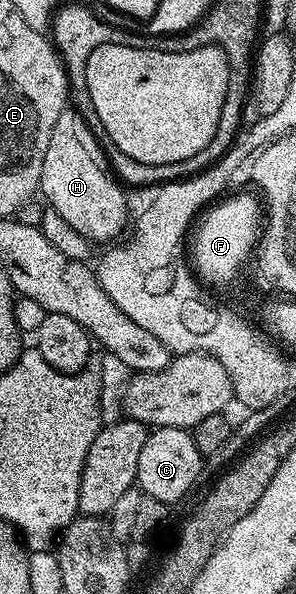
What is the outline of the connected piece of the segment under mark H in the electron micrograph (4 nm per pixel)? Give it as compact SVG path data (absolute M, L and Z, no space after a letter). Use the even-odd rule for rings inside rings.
M72 107L63 109L61 115L57 115L57 123L53 123L49 147L45 147L45 163L41 163L38 192L50 209L57 211L57 215L89 243L117 236L127 221L124 186L113 176L101 141Z

